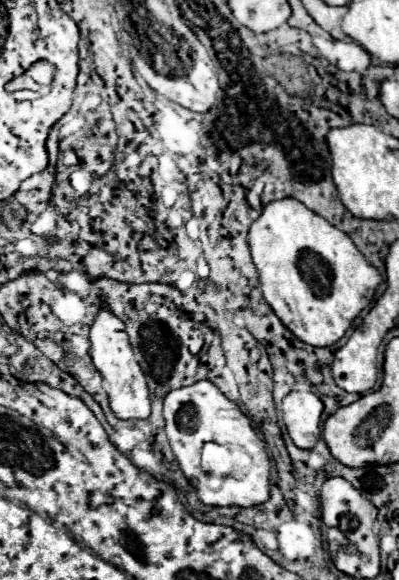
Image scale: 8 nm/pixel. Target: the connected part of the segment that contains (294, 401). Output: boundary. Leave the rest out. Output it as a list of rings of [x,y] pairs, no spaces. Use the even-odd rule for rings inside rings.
[[[290,391],[282,401],[286,429],[300,449],[312,449],[322,435],[322,401],[310,391]]]

